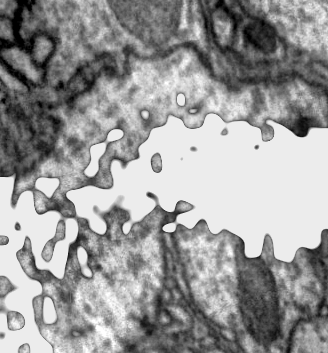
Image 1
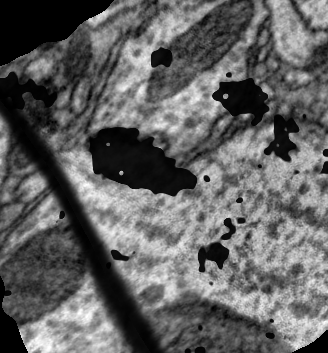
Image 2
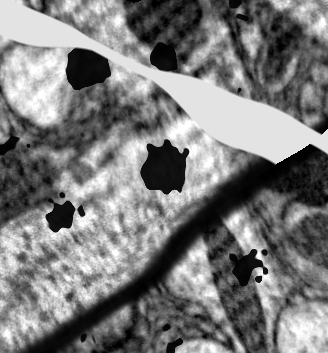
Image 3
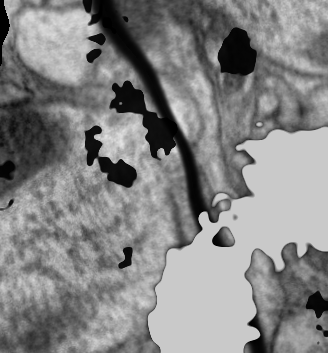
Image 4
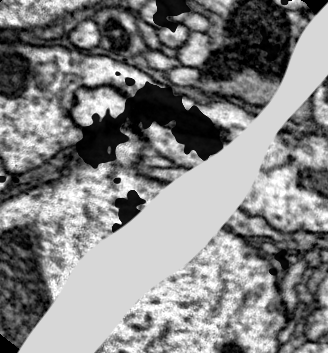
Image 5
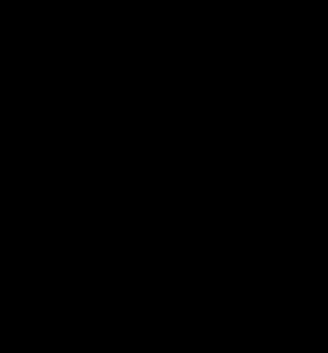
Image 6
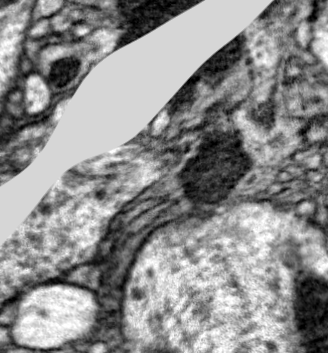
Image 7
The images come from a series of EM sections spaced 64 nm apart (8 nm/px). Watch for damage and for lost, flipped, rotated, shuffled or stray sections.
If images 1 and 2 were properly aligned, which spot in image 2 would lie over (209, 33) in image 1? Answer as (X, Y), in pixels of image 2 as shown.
(39, 198)

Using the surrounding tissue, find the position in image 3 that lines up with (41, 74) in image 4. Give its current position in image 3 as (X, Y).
(27, 119)

